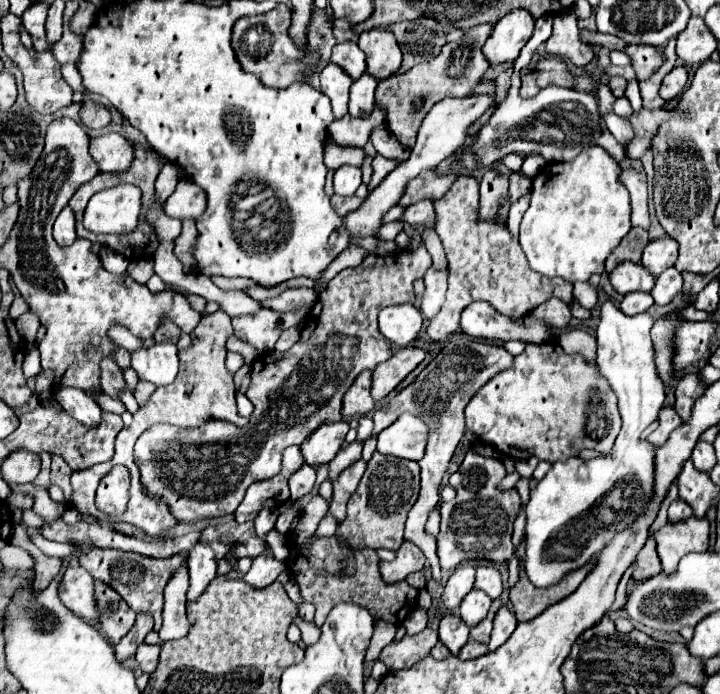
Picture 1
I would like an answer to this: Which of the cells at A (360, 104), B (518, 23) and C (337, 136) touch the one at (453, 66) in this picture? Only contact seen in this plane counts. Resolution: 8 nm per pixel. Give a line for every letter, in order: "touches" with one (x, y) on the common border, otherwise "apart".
A: touches (375, 92)
B: touches (483, 46)
C: touches (384, 113)

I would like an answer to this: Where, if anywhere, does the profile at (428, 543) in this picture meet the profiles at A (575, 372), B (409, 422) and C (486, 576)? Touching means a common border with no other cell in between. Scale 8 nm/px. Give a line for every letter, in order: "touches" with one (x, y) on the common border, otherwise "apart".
A: touches (482, 387)
B: touches (421, 421)
C: apart

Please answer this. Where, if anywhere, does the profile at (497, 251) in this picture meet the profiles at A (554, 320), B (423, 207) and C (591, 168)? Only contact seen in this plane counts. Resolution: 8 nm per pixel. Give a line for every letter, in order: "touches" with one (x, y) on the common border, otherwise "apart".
A: touches (548, 299)
B: touches (435, 214)
C: touches (539, 271)

